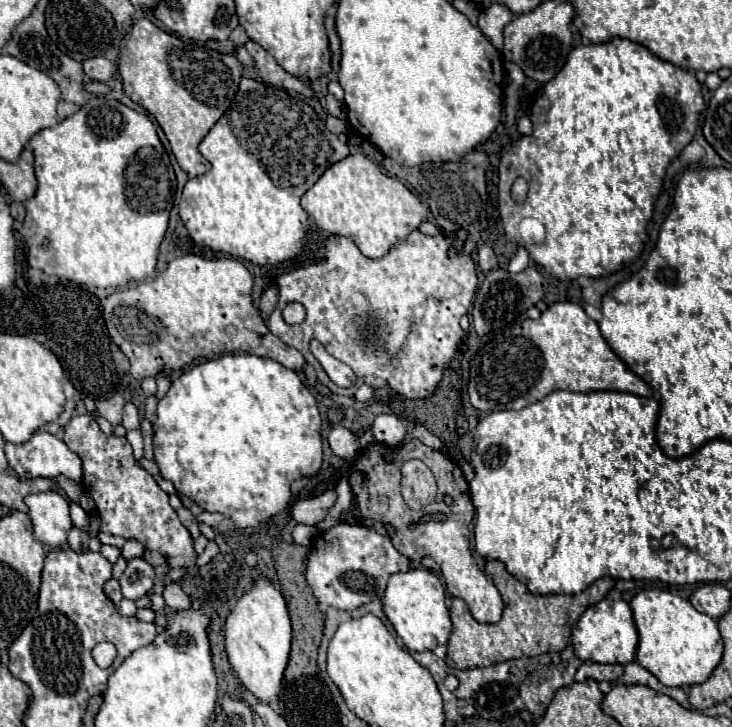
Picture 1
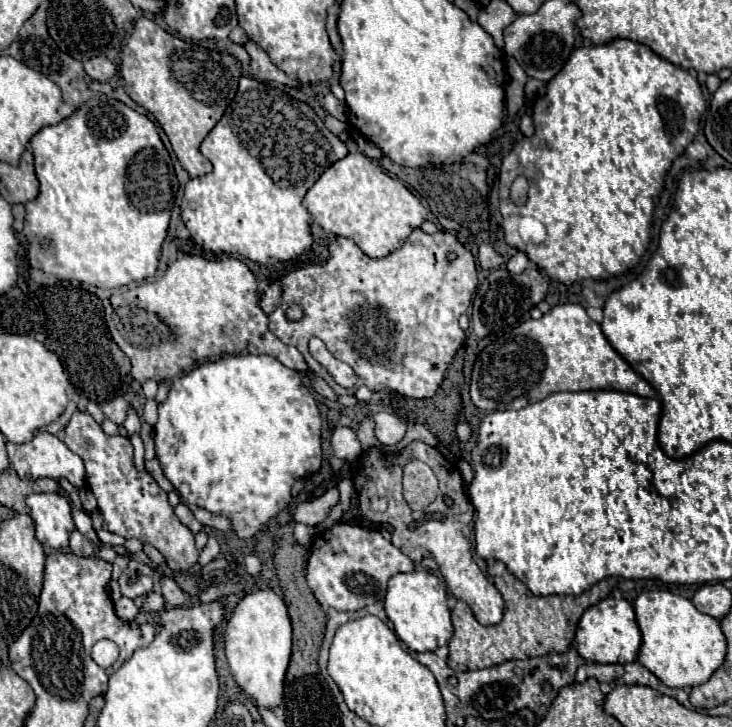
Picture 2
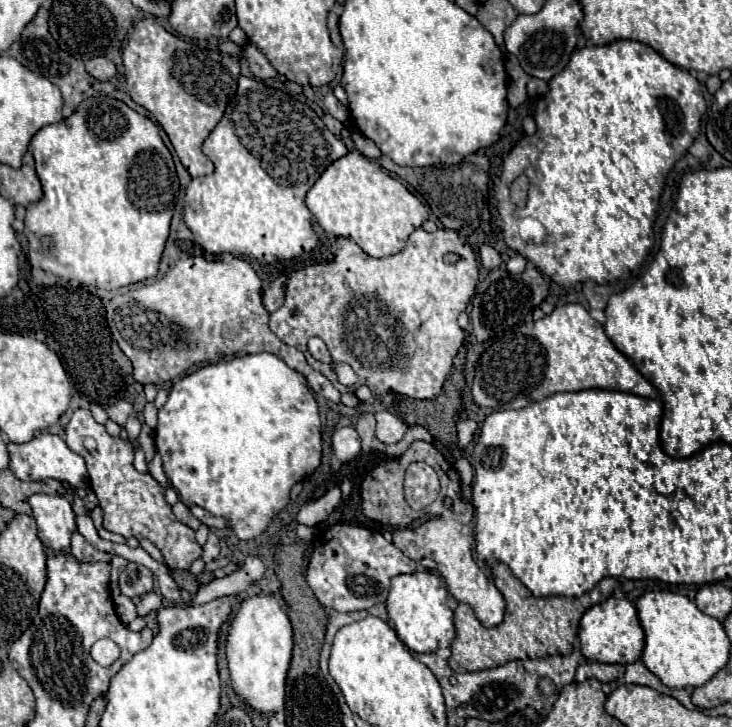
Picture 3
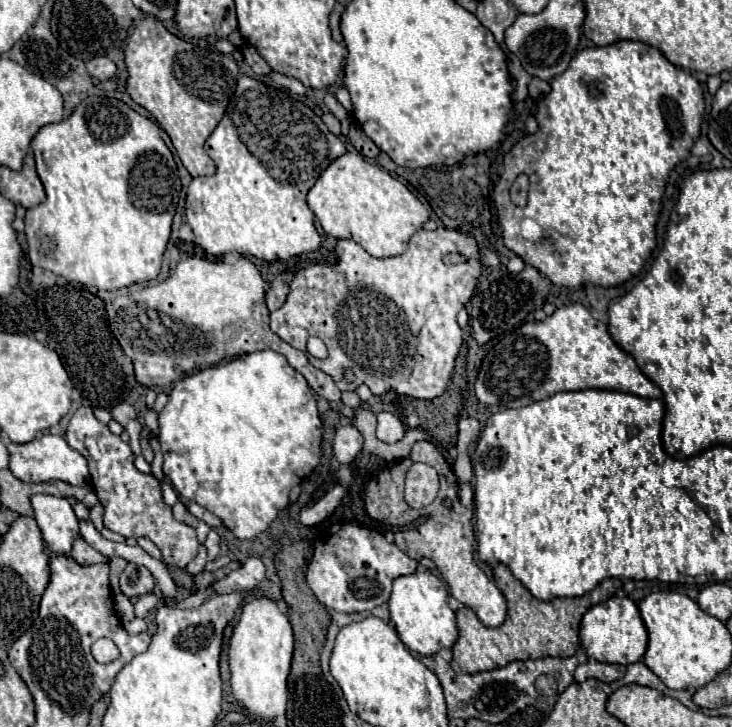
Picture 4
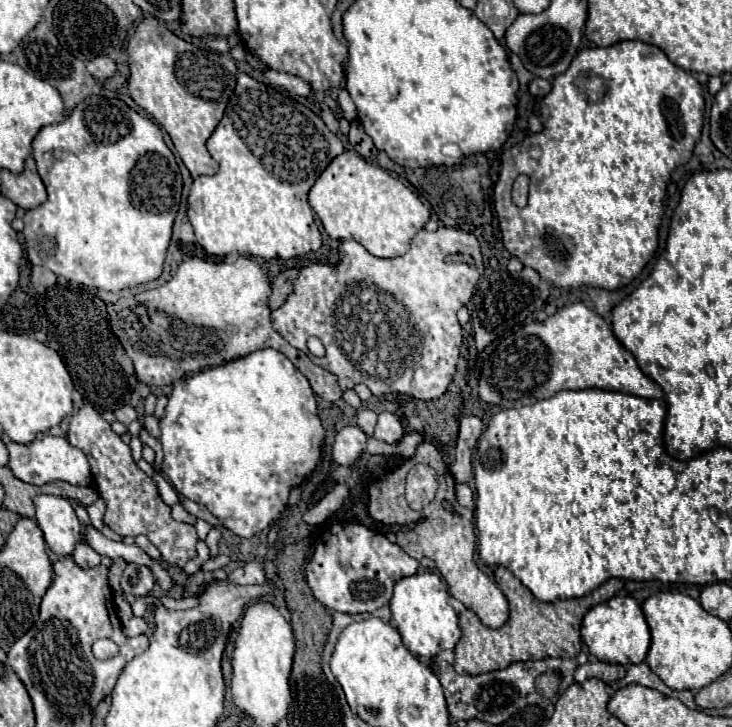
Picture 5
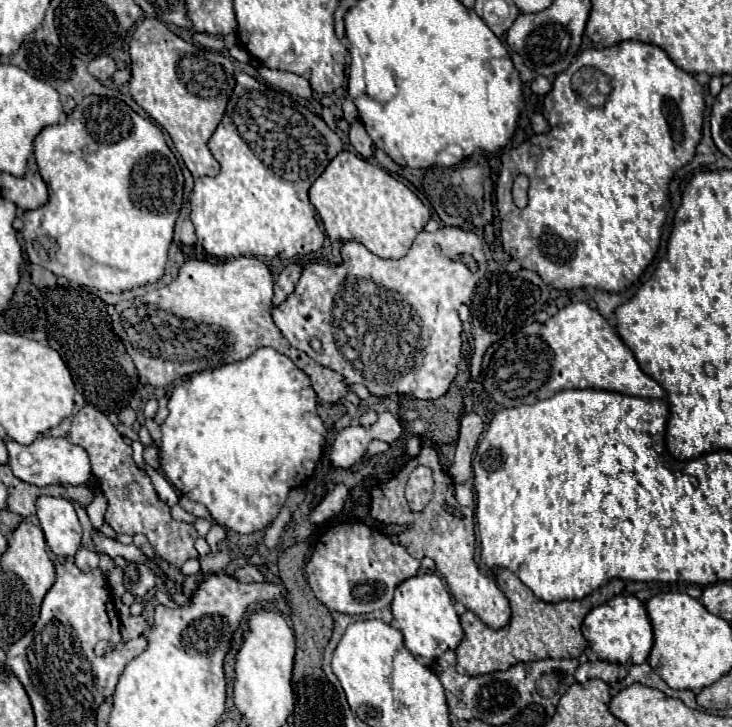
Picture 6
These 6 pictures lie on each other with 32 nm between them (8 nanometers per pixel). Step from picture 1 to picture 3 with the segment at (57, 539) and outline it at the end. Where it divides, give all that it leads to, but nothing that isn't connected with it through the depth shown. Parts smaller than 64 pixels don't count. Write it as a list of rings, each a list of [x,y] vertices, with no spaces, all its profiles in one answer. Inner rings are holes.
[[[32,494],[28,504],[38,524],[40,542],[56,552],[68,552],[70,536],[76,530],[70,502],[58,494]]]

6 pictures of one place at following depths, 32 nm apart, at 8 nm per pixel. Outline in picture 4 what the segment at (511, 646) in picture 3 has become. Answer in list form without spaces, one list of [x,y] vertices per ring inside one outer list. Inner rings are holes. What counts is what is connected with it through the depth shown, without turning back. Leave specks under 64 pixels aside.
[[[498,564],[494,566],[494,580],[504,598],[508,600],[508,616],[502,626],[486,628],[476,618],[474,611],[466,606],[456,610],[456,624],[458,624],[458,640],[452,646],[452,662],[450,666],[458,674],[474,674],[484,670],[494,670],[506,666],[514,660],[536,660],[544,656],[572,656],[578,648],[578,626],[584,612],[604,600],[608,600],[616,592],[616,578],[602,580],[592,592],[580,598],[554,598],[542,602],[532,596],[532,592],[512,576],[508,566]]]

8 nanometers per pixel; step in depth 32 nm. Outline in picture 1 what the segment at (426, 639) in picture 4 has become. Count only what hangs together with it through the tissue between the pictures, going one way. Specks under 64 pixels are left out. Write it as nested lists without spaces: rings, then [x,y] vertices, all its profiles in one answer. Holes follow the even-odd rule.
[[[412,568],[408,572],[392,574],[382,598],[382,608],[408,650],[424,652],[424,650],[432,650],[436,644],[448,642],[448,636],[452,632],[452,622],[446,608],[444,586],[440,578],[430,570]]]

